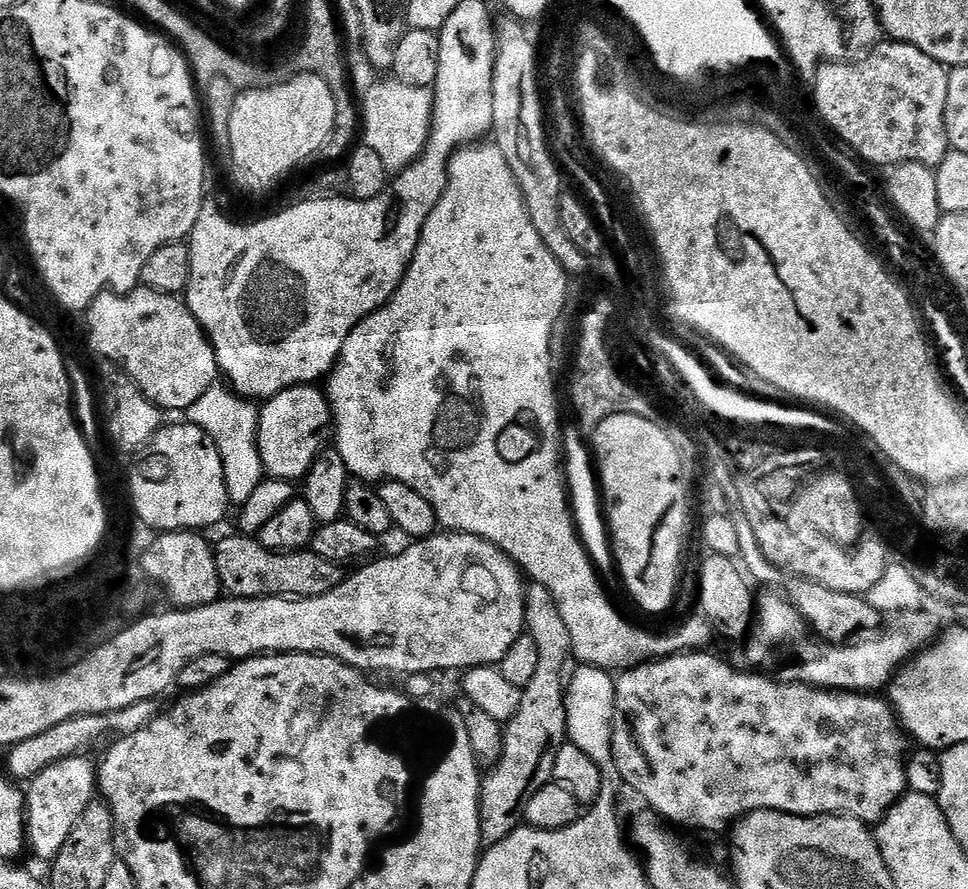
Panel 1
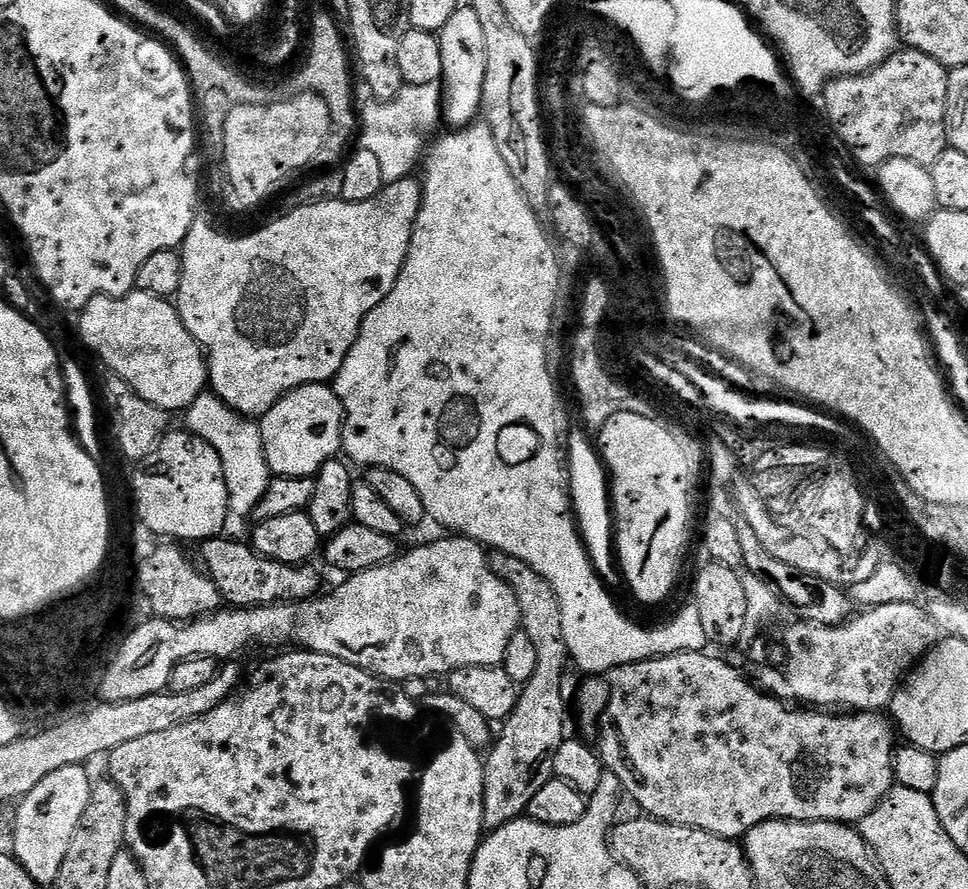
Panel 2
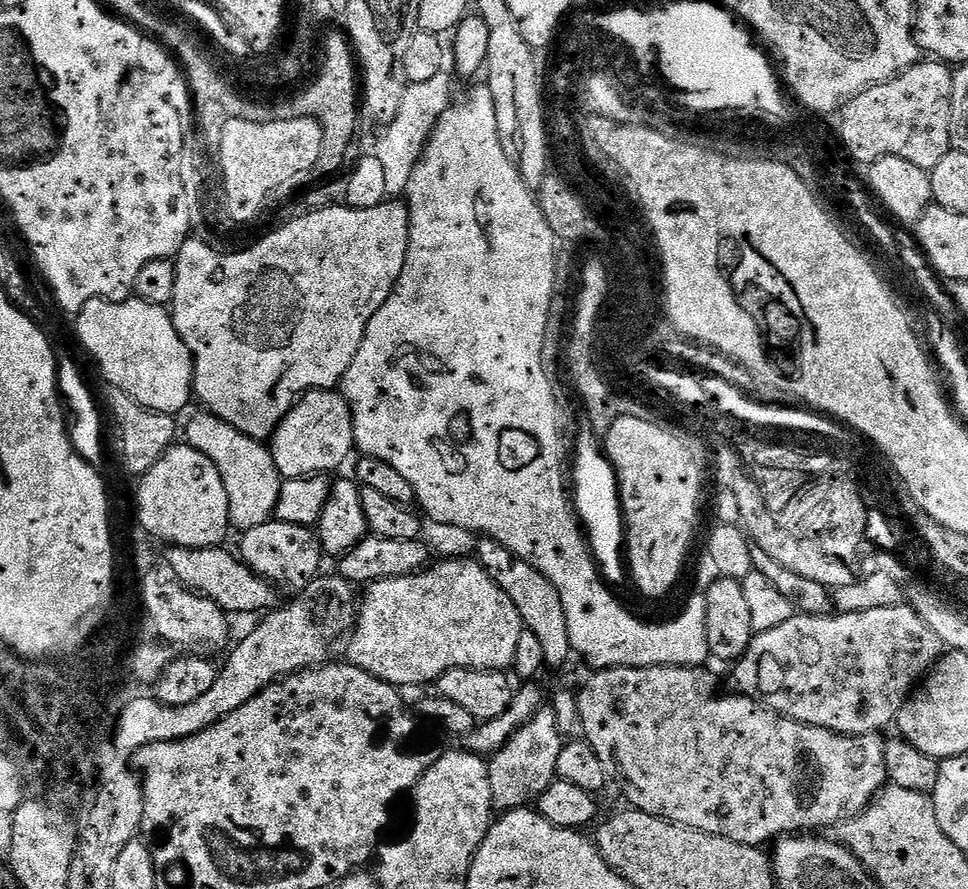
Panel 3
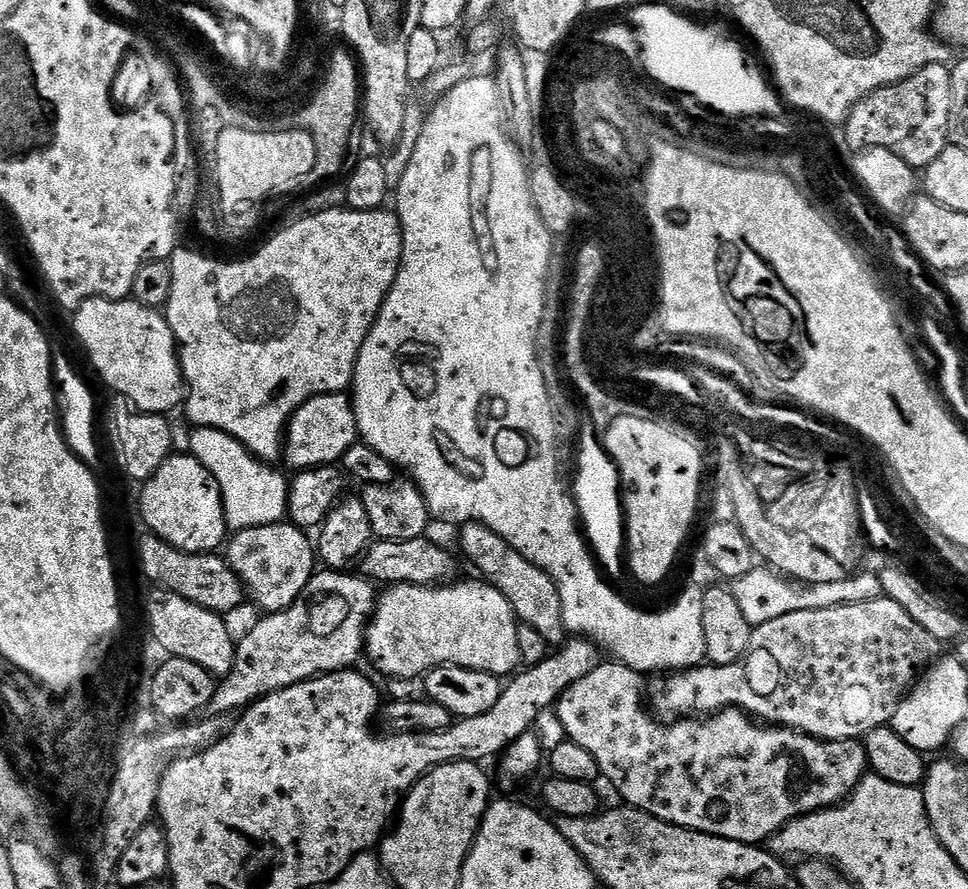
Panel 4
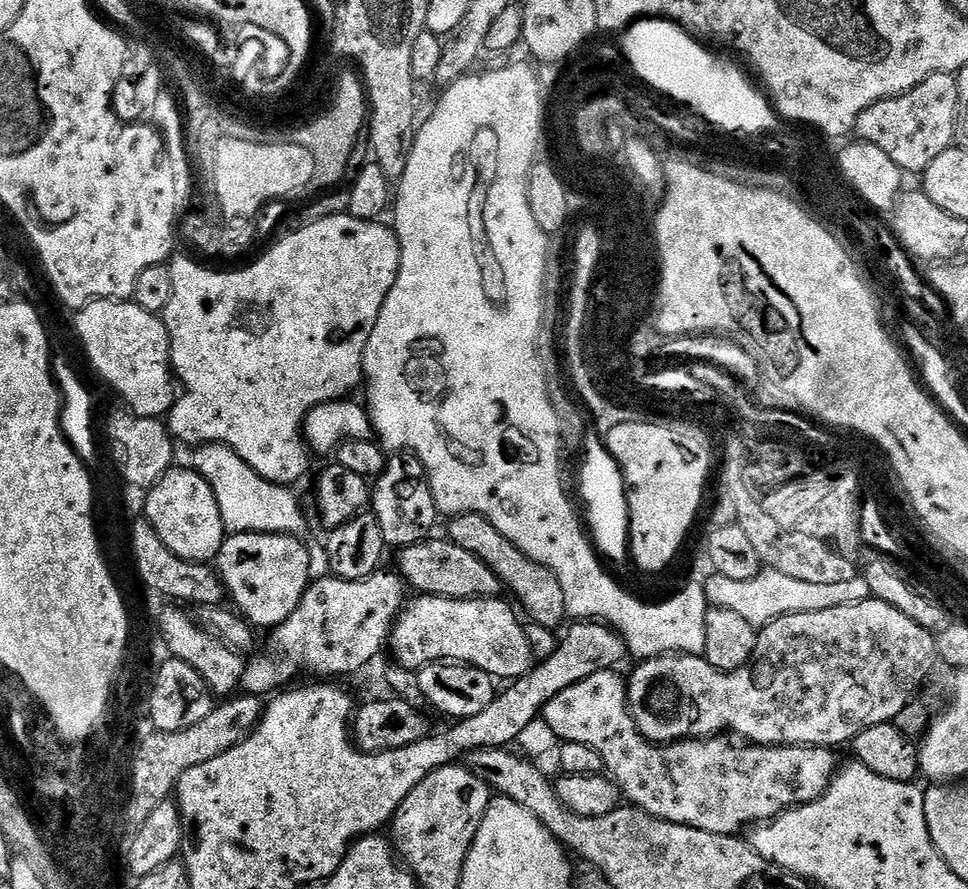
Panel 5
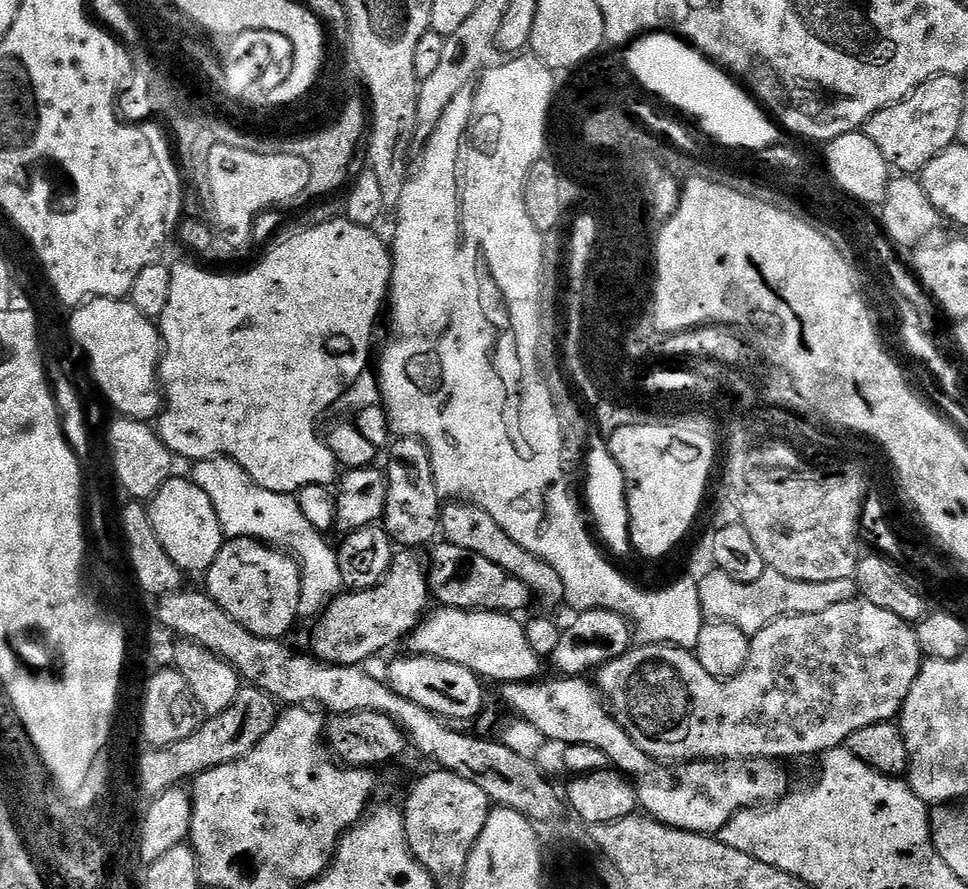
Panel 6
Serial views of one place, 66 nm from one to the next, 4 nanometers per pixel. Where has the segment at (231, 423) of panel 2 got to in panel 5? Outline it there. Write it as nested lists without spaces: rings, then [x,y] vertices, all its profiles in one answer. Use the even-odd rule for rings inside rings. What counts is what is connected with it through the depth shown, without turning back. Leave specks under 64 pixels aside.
[[[201,444],[189,452],[192,453],[186,460],[187,467],[202,474],[202,478],[210,482],[214,498],[218,498],[218,510],[222,514],[225,533],[269,532],[297,538],[305,535],[304,512],[291,487],[262,478],[225,444]]]

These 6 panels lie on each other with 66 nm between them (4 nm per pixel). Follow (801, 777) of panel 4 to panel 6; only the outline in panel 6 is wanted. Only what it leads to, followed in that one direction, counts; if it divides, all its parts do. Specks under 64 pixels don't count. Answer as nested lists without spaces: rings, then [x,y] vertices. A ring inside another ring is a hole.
[[[584,678],[556,679],[560,680],[549,684],[500,684],[498,690],[519,719],[542,730],[545,741],[557,740],[560,746],[581,744],[602,750],[609,765],[631,781],[639,807],[653,820],[678,830],[711,836],[719,834],[734,814],[747,808],[771,806],[790,791],[788,772],[780,760],[694,760],[665,766],[645,754],[634,738],[622,730],[595,683],[587,684]]]

